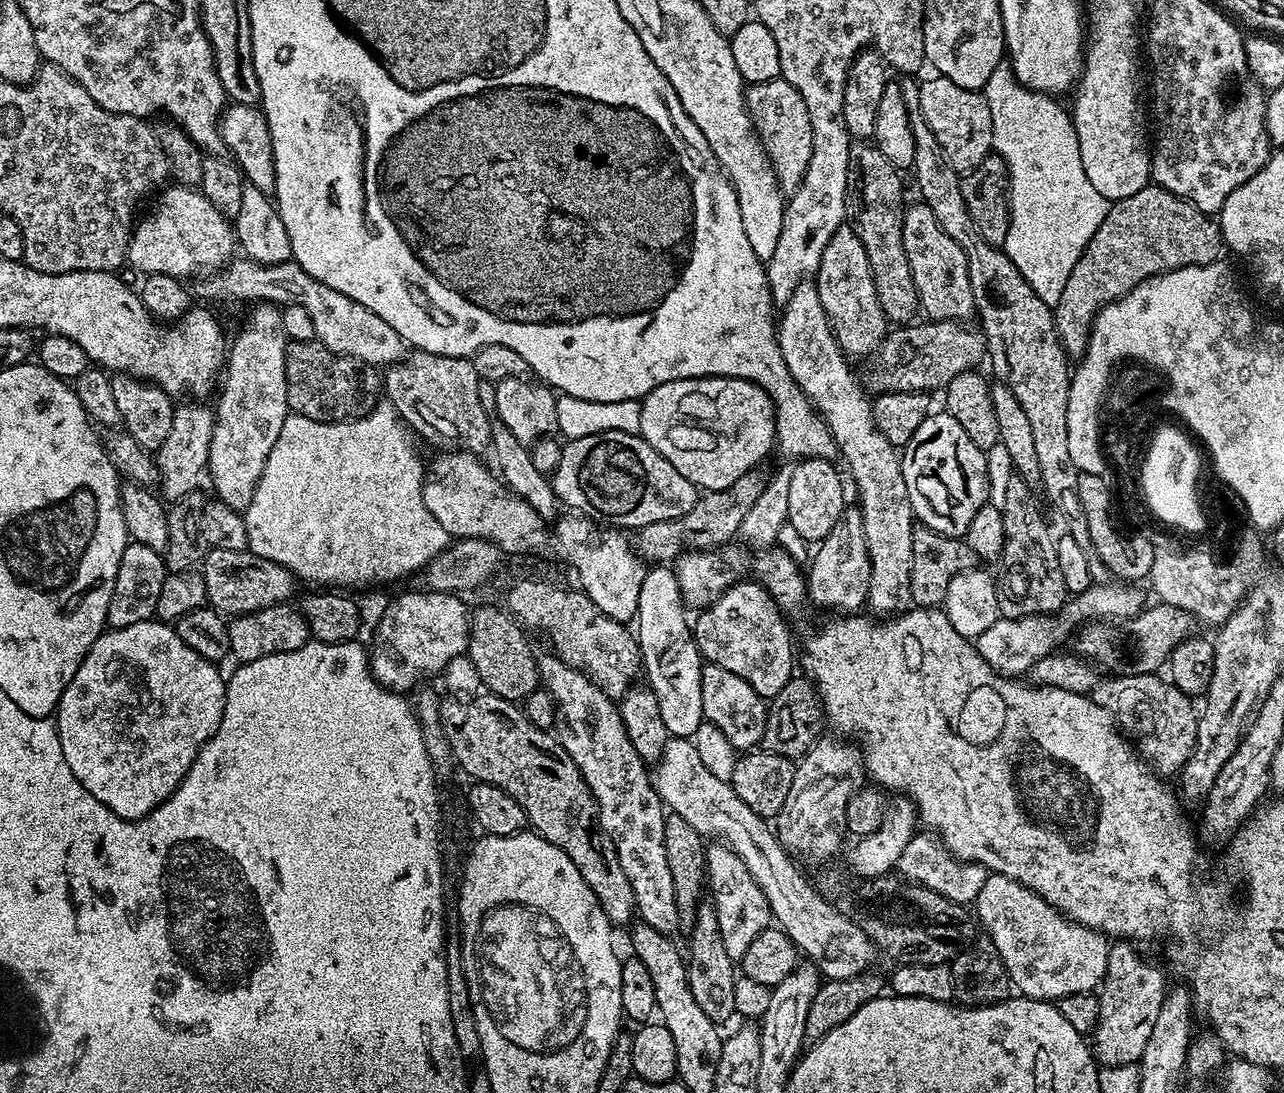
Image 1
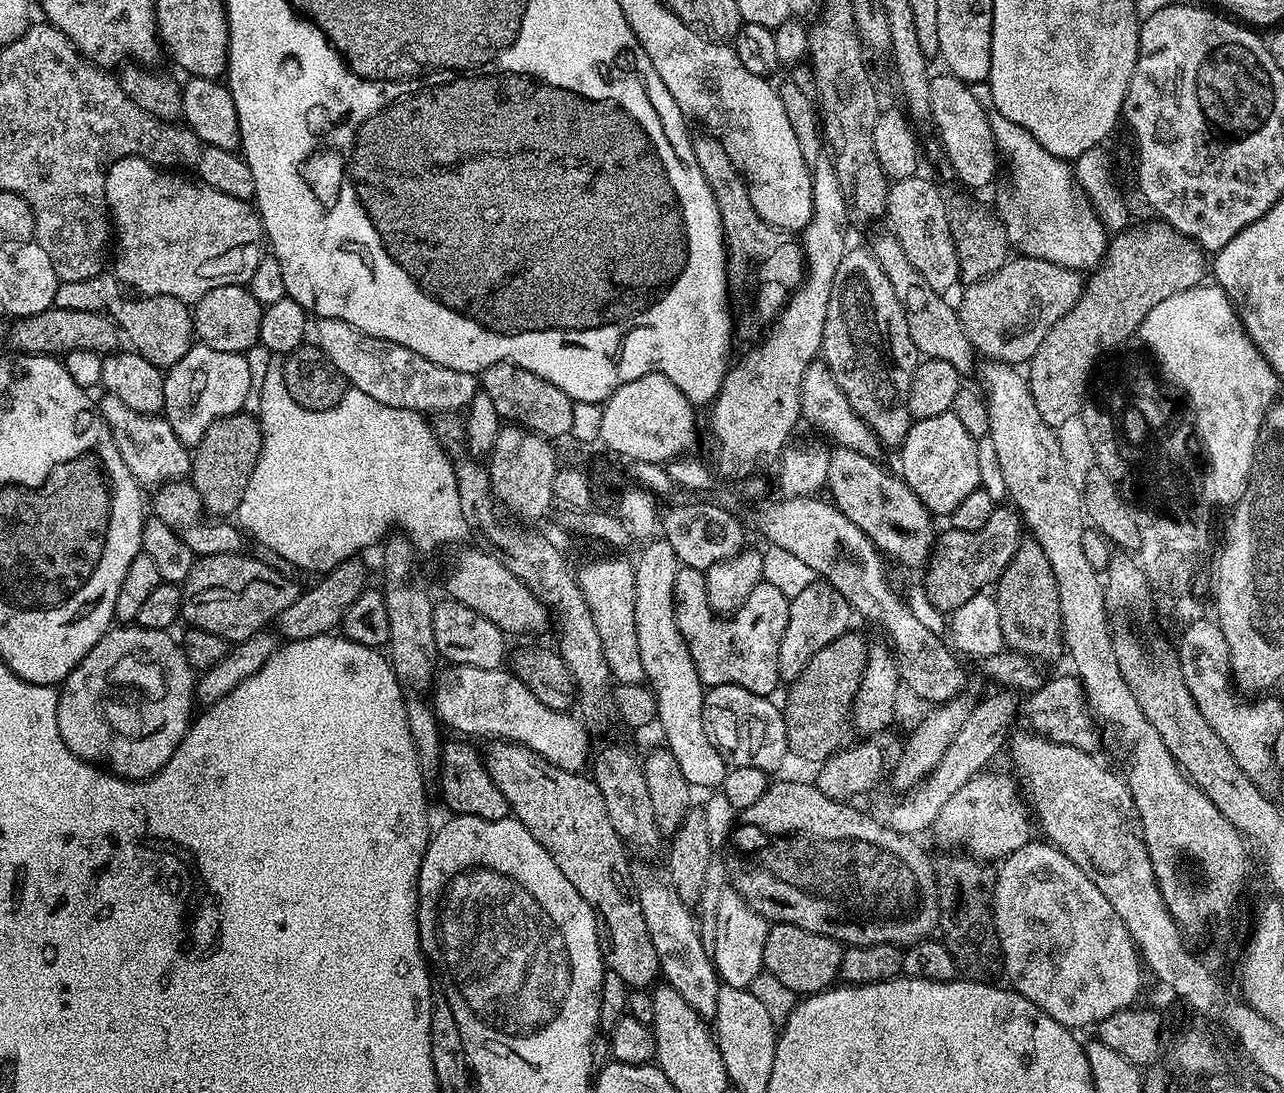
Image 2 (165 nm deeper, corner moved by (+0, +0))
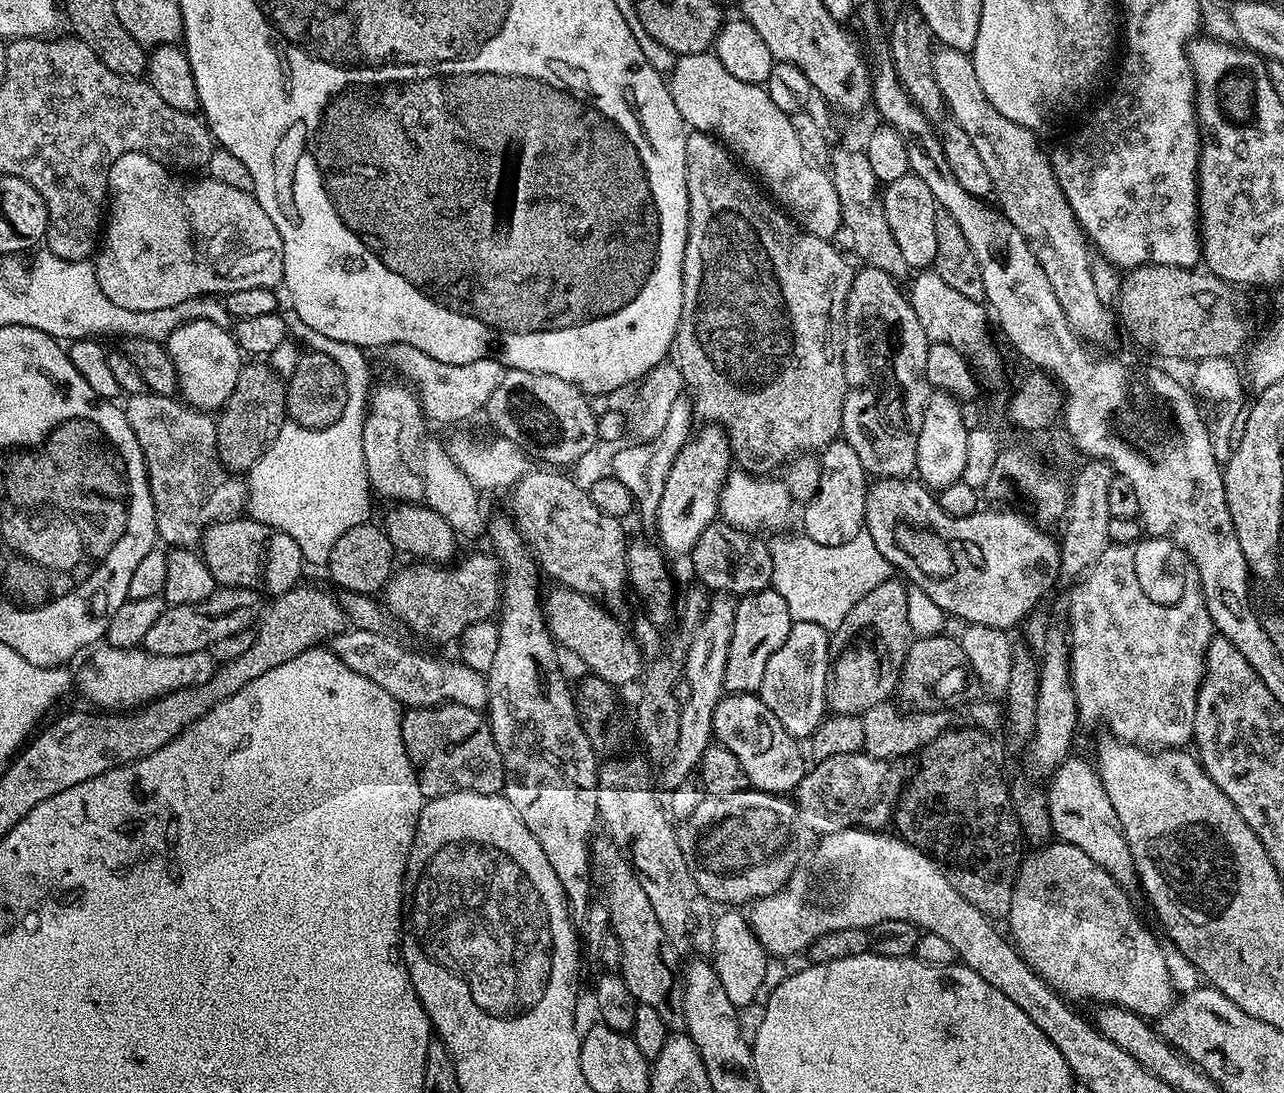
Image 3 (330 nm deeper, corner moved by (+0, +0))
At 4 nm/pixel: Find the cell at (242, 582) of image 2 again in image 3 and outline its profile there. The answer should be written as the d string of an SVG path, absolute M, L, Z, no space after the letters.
M220 586L214 594L210 594L210 598L197 604L165 607L162 618L158 618L158 622L154 622L154 627L146 633L142 647L152 656L181 656L209 651L214 642L219 642L229 634L249 631L261 615L260 600L261 593L253 592L251 588Z

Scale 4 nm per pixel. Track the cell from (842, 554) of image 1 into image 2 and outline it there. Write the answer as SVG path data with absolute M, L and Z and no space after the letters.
M813 582L793 597L788 605L786 634L782 634L782 646L778 650L778 670L781 681L791 682L802 674L803 668L818 650L834 642L840 635L847 633L848 623L854 619L854 611L846 598L825 582Z

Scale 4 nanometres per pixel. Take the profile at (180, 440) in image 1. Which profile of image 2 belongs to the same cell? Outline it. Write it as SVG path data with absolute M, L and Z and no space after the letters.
M198 342L182 359L167 369L164 377L164 419L170 422L174 434L182 443L197 446L206 430L219 419L239 413L248 395L253 395L252 370L243 353L216 350Z

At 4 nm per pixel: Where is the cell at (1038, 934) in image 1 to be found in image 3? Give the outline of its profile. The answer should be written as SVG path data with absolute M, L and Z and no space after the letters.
M1052 842L1033 852L1036 852L1033 856L1032 853L1025 855L1020 865L1020 872L1016 875L1014 898L1010 898L1010 910L1006 917L1006 923L1008 923L1009 928L1007 928L1007 931L1010 933L1012 943L1016 945L1016 951L1020 953L1020 957L1044 979L1046 984L1054 989L1057 996L1062 996L1069 1002L1097 1000L1095 1002L1097 1005L1117 1004L1120 1008L1125 1008L1145 1018L1163 1016L1174 1003L1172 972L1168 969L1168 960L1164 957L1164 952L1160 949L1160 944L1156 941L1155 934L1140 921L1140 916L1136 913L1136 908L1132 905L1131 898L1127 896L1128 892L1102 866L1096 865L1093 858L1084 854L1082 850L1074 845Z

